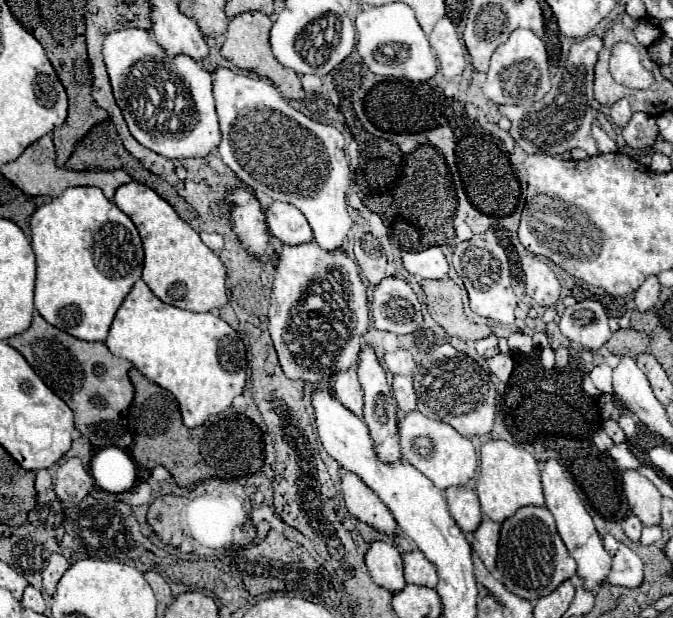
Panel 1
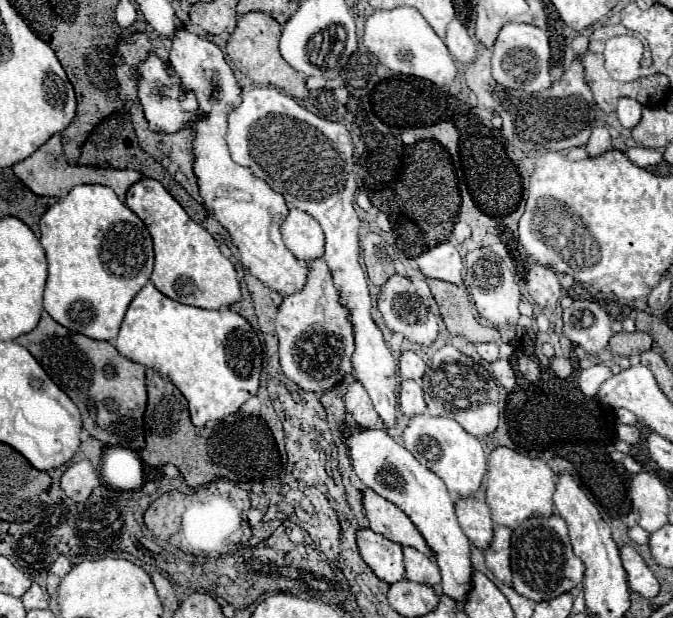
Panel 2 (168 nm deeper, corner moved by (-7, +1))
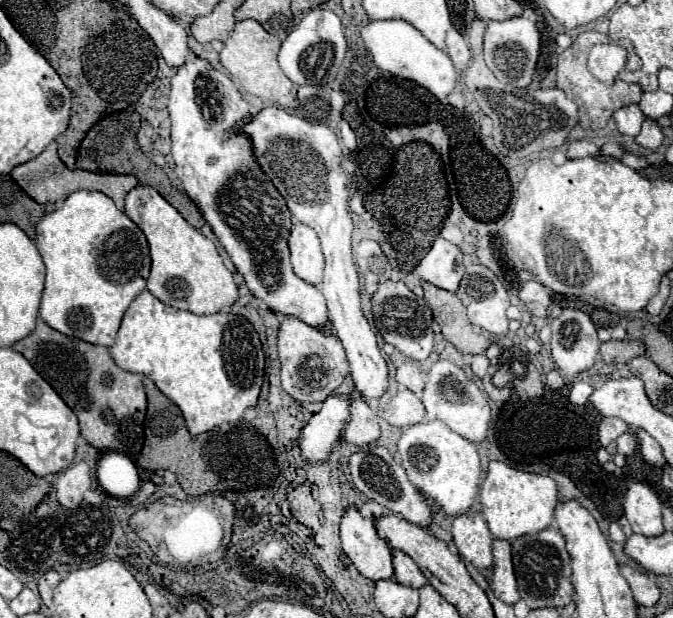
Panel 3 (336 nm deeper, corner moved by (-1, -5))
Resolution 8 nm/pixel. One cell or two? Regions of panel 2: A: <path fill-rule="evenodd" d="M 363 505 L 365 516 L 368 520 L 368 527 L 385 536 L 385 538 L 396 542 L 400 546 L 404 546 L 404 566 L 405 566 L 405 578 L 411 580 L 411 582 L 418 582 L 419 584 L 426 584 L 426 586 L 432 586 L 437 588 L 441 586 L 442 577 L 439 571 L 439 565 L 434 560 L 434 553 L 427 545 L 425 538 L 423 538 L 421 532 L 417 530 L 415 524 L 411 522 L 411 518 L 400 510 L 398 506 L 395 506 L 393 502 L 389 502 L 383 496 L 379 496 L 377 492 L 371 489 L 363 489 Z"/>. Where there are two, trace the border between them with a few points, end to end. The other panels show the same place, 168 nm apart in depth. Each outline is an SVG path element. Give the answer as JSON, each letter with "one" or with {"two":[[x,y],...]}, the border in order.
{"A":{"two":[[404,547],[407,545],[414,547],[432,558]]}}

